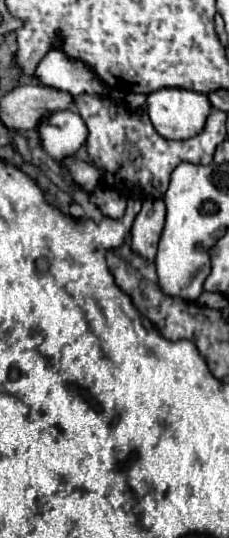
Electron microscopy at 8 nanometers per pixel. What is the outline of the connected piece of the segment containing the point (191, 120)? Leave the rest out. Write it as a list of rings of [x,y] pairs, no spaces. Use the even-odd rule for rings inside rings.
[[[161,88],[147,95],[146,110],[157,134],[161,134],[167,140],[187,140],[203,130],[205,120],[211,114],[213,106],[207,94],[199,94],[183,88]]]

